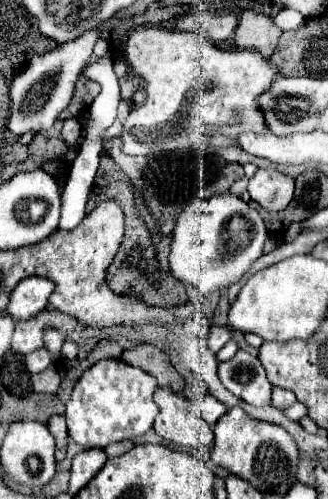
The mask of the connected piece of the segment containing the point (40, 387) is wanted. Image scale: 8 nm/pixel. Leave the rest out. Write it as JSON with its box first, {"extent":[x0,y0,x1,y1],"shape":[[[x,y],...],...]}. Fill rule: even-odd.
{"extent":[31,365,59,395],"shape":[[[51,365],[47,371],[43,373],[37,373],[37,375],[31,375],[31,385],[33,385],[33,391],[35,393],[49,393],[49,395],[55,395],[57,389],[59,389],[59,373],[55,371],[55,367]]]}

